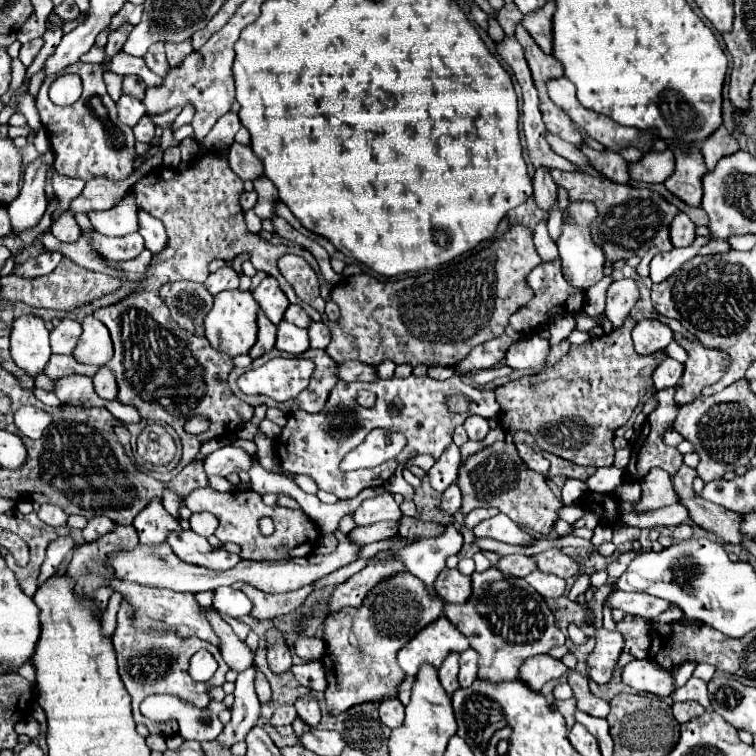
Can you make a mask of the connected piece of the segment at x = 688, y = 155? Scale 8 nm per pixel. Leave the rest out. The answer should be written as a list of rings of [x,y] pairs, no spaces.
[[[697,145],[689,151],[675,149],[675,159],[675,173],[665,181],[665,187],[689,207],[699,207],[703,197],[701,177],[705,177],[707,173],[701,151]]]

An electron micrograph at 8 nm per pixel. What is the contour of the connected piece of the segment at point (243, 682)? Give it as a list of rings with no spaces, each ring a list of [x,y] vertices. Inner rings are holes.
[[[251,665],[249,669],[245,669],[245,673],[241,673],[235,681],[237,689],[235,689],[235,703],[231,709],[231,723],[225,725],[223,733],[217,737],[217,741],[225,743],[225,745],[233,745],[241,739],[245,739],[245,735],[249,733],[251,727],[255,727],[257,719],[259,719],[259,711],[261,711],[261,703],[257,699],[255,687],[255,665]]]

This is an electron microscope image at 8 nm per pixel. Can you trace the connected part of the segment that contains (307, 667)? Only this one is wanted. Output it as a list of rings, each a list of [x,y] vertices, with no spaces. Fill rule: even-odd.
[[[309,661],[305,665],[293,665],[291,671],[295,673],[297,681],[313,691],[323,691],[327,681],[325,681],[325,671],[321,661]]]

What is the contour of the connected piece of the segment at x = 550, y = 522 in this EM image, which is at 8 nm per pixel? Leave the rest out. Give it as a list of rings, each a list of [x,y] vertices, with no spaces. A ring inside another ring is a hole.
[[[505,441],[493,443],[481,449],[479,453],[471,455],[459,471],[457,485],[463,495],[463,505],[461,505],[463,515],[469,515],[477,507],[497,507],[519,527],[533,529],[537,533],[537,539],[553,533],[555,523],[559,521],[559,509],[563,507],[563,501],[557,499],[549,489],[547,475],[533,473],[521,461],[517,447]]]

